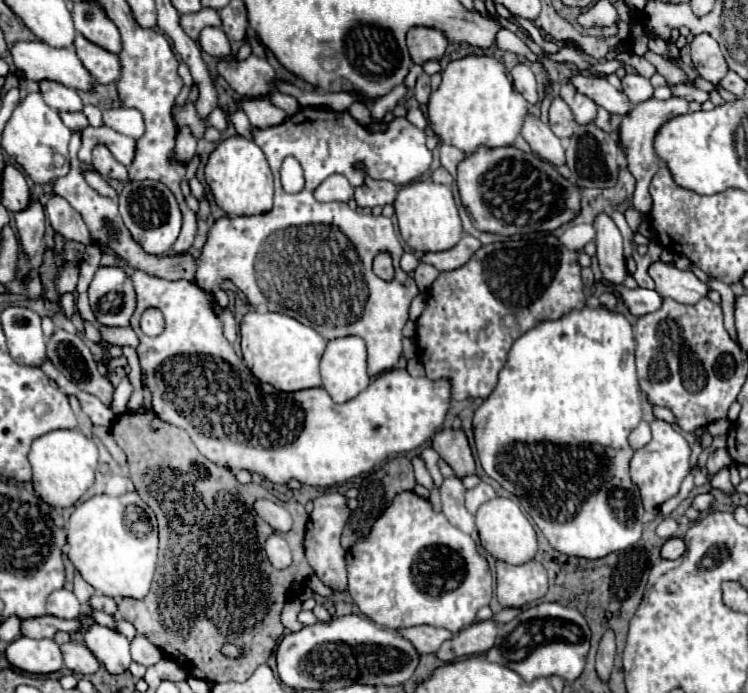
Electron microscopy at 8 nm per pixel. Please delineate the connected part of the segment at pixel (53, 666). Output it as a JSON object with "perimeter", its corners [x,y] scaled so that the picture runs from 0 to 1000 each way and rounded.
{"perimeter":[[[24,919],[8,937],[11,954],[37,971],[72,971],[83,965],[83,939],[72,922]]]}

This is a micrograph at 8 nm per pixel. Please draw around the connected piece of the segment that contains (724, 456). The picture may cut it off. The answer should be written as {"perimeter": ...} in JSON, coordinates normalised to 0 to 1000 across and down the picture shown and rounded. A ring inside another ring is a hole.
{"perimeter":[[[957,648],[957,651],[952,651],[952,654],[947,657],[944,677],[947,677],[949,688],[952,688],[960,677],[965,677],[965,674],[971,674],[971,671],[976,671],[976,668],[979,668],[979,662],[976,662],[973,651],[971,651],[971,648]]]}

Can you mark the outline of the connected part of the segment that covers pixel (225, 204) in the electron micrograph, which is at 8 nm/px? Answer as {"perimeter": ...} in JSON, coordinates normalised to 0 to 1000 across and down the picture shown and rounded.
{"perimeter":[[[313,195],[302,203],[294,203],[281,221],[273,241],[275,264],[283,276],[289,296],[305,310],[345,310],[364,302],[364,247],[350,215],[332,198]]]}

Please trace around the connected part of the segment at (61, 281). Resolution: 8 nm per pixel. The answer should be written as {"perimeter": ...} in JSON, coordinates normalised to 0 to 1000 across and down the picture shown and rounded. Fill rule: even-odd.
{"perimeter":[[[88,380],[78,400],[78,423],[99,423],[104,408],[104,380]]]}

